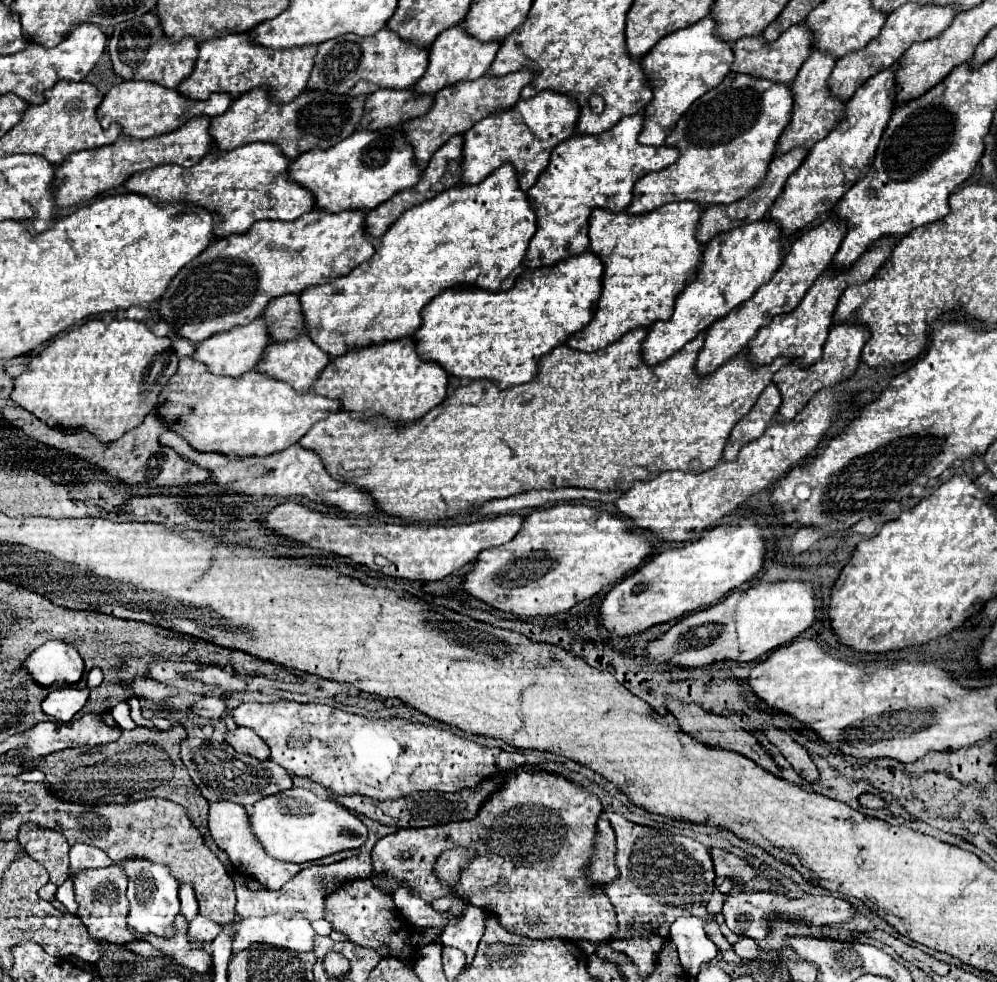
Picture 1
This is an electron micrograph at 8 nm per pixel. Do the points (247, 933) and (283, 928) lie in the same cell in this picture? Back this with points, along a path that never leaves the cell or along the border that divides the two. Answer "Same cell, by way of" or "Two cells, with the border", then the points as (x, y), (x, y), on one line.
Same cell, by way of (269, 931)

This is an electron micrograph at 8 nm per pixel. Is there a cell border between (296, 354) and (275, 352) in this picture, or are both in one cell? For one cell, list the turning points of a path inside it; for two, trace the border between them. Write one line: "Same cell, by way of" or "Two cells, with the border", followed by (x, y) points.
Same cell, by way of (286, 353)

